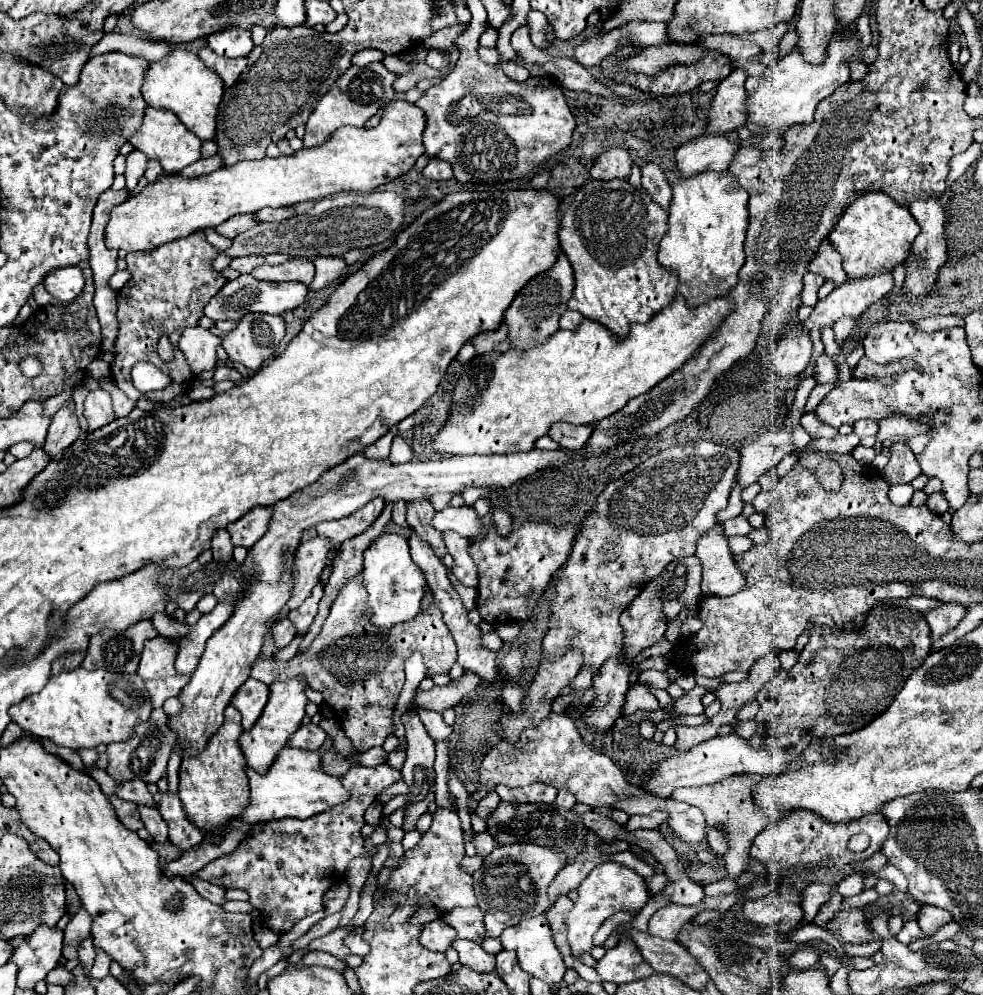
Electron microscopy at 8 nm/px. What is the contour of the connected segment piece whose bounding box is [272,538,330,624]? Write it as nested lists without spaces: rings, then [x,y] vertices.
[[[314,538],[310,542],[302,542],[298,552],[296,552],[296,562],[294,562],[294,574],[296,580],[292,580],[290,588],[290,600],[282,608],[278,616],[274,616],[272,624],[286,618],[290,610],[298,608],[312,592],[312,588],[318,584],[320,572],[326,566],[326,556],[328,556],[330,544],[326,538]]]

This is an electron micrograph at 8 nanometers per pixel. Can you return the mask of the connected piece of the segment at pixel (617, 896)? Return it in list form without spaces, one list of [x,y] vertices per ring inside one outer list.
[[[602,862],[598,868],[594,868],[588,878],[578,888],[578,902],[566,914],[566,928],[568,928],[568,944],[572,948],[572,954],[578,956],[580,952],[592,950],[592,936],[596,934],[605,920],[614,916],[616,912],[632,912],[638,914],[642,906],[648,902],[650,894],[646,888],[646,882],[640,874],[636,874],[632,868],[622,866],[618,862]]]

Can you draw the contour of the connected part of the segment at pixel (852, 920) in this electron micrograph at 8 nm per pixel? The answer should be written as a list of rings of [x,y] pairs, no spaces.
[[[860,908],[842,910],[832,922],[828,922],[826,930],[840,930],[842,938],[852,944],[866,944],[872,940],[872,930],[868,926],[868,918]]]

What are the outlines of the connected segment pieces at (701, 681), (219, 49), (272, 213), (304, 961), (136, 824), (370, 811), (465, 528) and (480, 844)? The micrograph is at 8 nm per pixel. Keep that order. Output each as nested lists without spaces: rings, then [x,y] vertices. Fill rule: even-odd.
[[[694,674],[694,677],[696,684],[705,688],[709,692],[713,692],[724,685],[720,678],[705,678],[697,674]]]
[[[228,28],[226,32],[216,32],[214,36],[208,36],[208,48],[214,50],[218,56],[240,58],[240,56],[248,56],[254,44],[248,30]]]
[[[262,208],[260,212],[256,212],[256,218],[262,222],[280,222],[290,218],[292,214],[296,214],[296,210],[290,208]]]
[[[311,951],[296,963],[297,967],[305,967],[311,965],[330,967],[341,973],[344,972],[346,967],[345,962],[323,951]]]
[[[110,796],[110,802],[112,802],[112,806],[116,808],[118,820],[120,820],[128,830],[140,830],[140,828],[144,828],[142,818],[140,818],[140,812],[138,812],[138,806],[136,806],[134,802],[122,800],[122,798],[118,798],[118,796]]]
[[[376,801],[372,803],[366,810],[364,818],[365,821],[373,826],[376,826],[381,821],[381,813],[384,808],[384,804]]]
[[[460,506],[460,508],[444,508],[442,512],[436,512],[432,518],[432,526],[440,532],[454,530],[466,540],[476,540],[484,536],[486,526],[482,518],[476,514],[472,506]]]
[[[488,832],[476,834],[476,836],[474,836],[474,840],[472,840],[472,844],[474,844],[476,854],[478,854],[480,858],[486,858],[486,856],[488,856],[496,846],[498,846],[498,842],[496,842]]]

